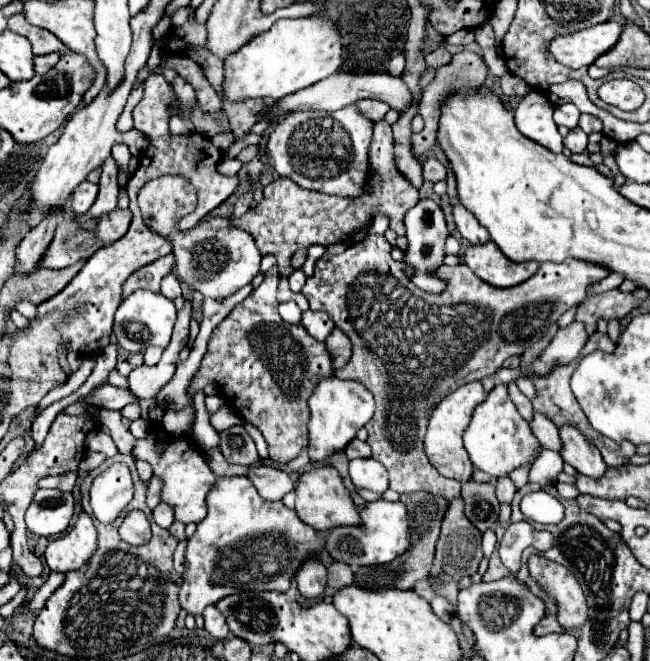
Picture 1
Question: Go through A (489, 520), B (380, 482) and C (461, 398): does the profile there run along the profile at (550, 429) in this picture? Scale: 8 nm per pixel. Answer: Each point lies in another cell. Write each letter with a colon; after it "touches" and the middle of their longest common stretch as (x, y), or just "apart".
A: apart
B: apart
C: apart

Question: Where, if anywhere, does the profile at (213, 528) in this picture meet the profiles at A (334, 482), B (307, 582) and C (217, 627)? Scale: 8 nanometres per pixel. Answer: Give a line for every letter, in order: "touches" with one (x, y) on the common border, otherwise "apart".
A: touches (305, 522)
B: touches (304, 560)
C: touches (206, 607)

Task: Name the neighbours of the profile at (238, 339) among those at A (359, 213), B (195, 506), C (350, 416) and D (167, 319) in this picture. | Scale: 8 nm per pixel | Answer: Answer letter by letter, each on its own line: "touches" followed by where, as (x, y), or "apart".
A: touches (276, 261)
B: touches (169, 432)
C: touches (309, 410)
D: apart

